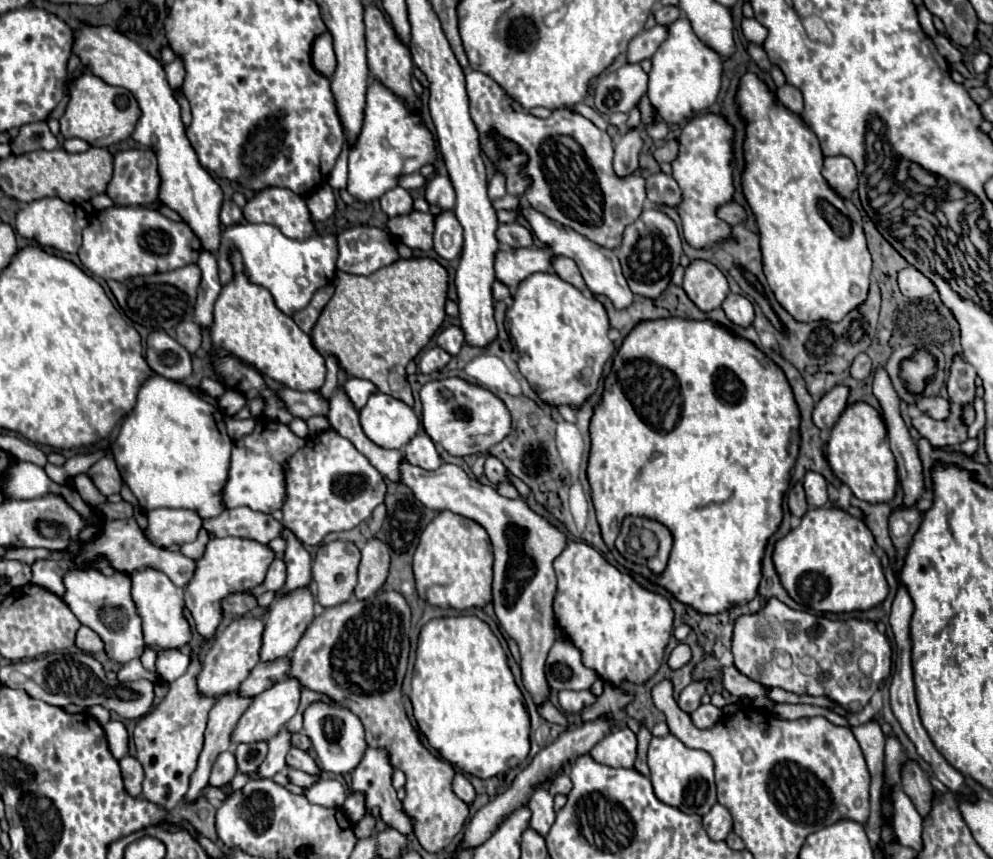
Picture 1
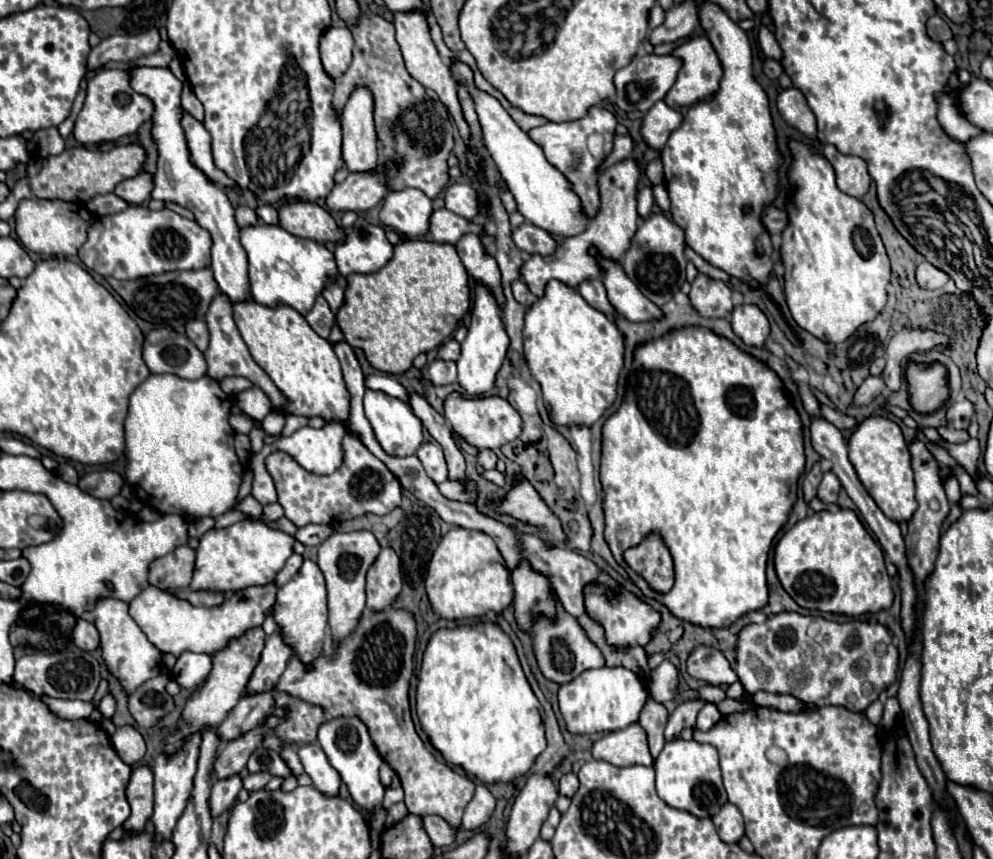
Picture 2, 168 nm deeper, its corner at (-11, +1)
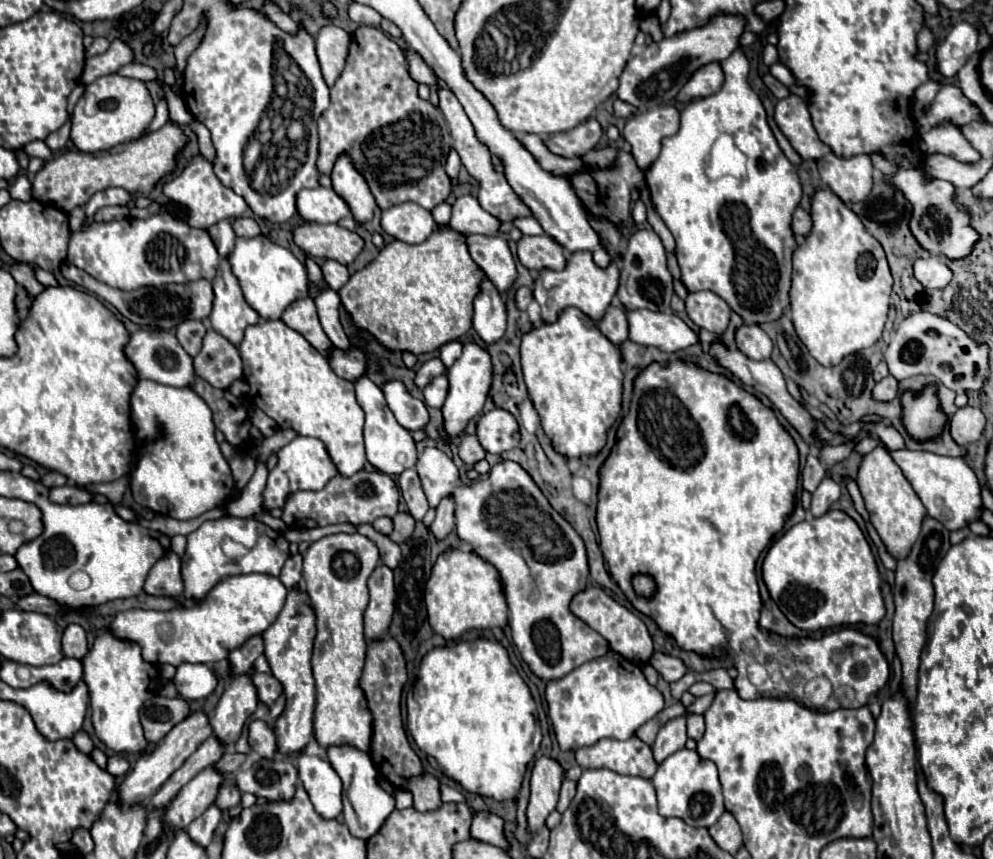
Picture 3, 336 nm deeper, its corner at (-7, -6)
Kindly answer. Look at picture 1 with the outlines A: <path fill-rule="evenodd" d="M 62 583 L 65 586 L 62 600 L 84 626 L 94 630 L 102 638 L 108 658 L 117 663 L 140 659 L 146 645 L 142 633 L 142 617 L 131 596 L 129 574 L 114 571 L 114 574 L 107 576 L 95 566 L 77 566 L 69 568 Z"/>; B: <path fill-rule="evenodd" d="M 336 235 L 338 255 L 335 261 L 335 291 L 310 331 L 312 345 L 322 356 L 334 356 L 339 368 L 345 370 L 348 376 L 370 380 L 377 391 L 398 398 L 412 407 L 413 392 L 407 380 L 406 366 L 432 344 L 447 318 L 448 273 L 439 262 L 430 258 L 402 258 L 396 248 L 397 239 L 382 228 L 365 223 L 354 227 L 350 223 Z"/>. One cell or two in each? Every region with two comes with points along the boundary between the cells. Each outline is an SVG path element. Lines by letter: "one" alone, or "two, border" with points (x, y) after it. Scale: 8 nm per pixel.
A: one
B: two, border (400, 256), (390, 265), (380, 267), (366, 275), (337, 271)

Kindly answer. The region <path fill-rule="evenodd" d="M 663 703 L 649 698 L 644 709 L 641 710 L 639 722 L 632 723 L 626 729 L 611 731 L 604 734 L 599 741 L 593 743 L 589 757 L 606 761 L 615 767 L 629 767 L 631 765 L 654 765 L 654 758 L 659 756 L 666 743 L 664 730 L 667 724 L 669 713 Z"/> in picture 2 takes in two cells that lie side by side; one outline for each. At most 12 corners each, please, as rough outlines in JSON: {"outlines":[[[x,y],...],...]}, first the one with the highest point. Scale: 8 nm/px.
{"outlines":[[[649,698],[639,716],[653,758],[666,743],[670,716]],[[639,722],[595,741],[589,757],[615,767],[654,765]]]}

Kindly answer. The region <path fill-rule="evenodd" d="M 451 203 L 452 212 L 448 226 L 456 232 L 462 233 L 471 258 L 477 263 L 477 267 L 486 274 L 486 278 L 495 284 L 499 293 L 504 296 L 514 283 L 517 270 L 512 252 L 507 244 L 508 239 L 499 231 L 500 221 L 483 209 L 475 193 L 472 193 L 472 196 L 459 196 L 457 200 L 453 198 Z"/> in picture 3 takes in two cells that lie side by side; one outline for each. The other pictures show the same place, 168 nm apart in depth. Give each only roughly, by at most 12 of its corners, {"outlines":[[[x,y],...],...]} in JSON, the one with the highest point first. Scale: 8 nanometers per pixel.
{"outlines":[[[476,194],[451,200],[448,226],[465,234],[500,235],[500,221]],[[465,234],[477,267],[499,293],[517,277],[506,236]]]}

